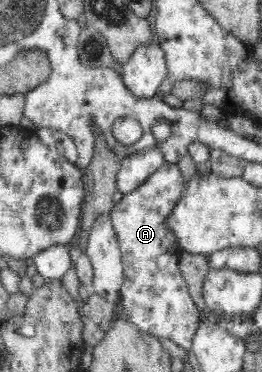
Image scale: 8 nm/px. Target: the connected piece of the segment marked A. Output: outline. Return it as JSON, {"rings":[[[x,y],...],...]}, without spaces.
{"rings":[[[166,161],[132,192],[124,194],[109,211],[109,216],[121,251],[123,284],[120,303],[125,320],[141,332],[167,338],[189,351],[199,330],[201,315],[179,268],[184,250],[167,223],[183,197],[185,186],[178,164]]]}

